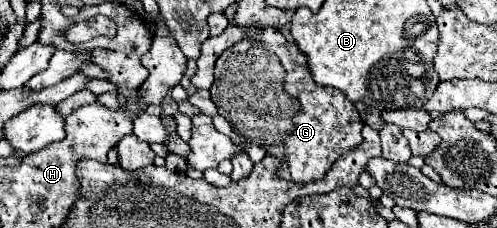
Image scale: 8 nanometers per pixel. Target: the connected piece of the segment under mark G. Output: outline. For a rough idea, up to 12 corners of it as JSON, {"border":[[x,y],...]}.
{"border":[[279,29],[215,63],[213,103],[277,177],[323,181],[363,143]]}

